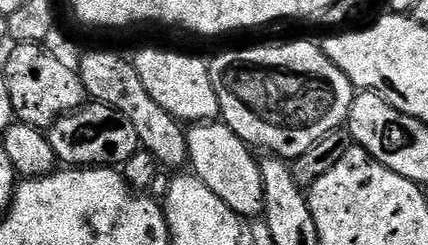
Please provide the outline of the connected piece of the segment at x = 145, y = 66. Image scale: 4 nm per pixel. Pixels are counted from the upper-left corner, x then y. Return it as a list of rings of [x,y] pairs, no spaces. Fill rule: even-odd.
[[[144,47],[134,55],[136,72],[146,85],[146,93],[166,109],[181,124],[207,123],[215,120],[220,113],[218,93],[210,81],[209,60],[196,55],[183,55],[180,51],[167,51],[164,47]]]

